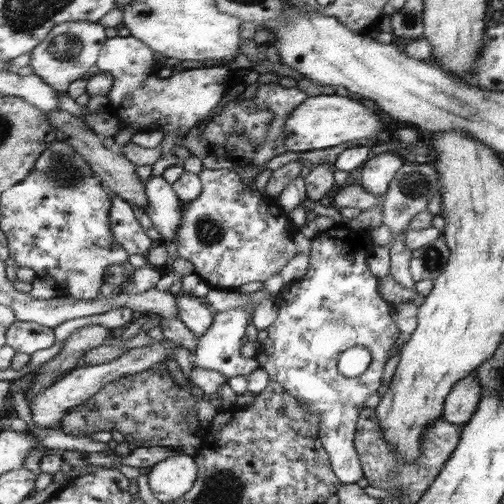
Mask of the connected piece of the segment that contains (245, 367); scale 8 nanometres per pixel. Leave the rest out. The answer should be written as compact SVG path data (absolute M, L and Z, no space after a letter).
M239 306L224 312L214 313L212 324L197 338L197 349L191 352L191 361L198 368L207 368L223 374L226 378L232 376L250 375L259 364L256 360L250 360L242 356L242 338L246 334L246 327L251 323L251 314L255 308Z

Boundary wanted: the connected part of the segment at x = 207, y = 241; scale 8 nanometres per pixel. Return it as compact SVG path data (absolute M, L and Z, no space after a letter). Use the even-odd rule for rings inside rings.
M203 168L199 177L202 194L182 207L178 233L175 237L178 245L177 257L192 263L195 273L210 288L238 290L242 284L248 282L264 282L281 272L294 256L298 256L299 249L293 241L295 235L293 223L276 198L270 198L256 188L244 184L240 175L226 168Z

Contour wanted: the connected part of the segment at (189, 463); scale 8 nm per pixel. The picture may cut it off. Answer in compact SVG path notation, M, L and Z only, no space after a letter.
M191 451L179 452L158 462L147 475L154 498L161 503L180 499L196 483L198 470Z

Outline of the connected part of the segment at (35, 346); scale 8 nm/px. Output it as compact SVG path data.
M16 321L7 328L6 340L6 345L16 352L32 355L36 350L50 348L54 344L55 334L40 324Z

